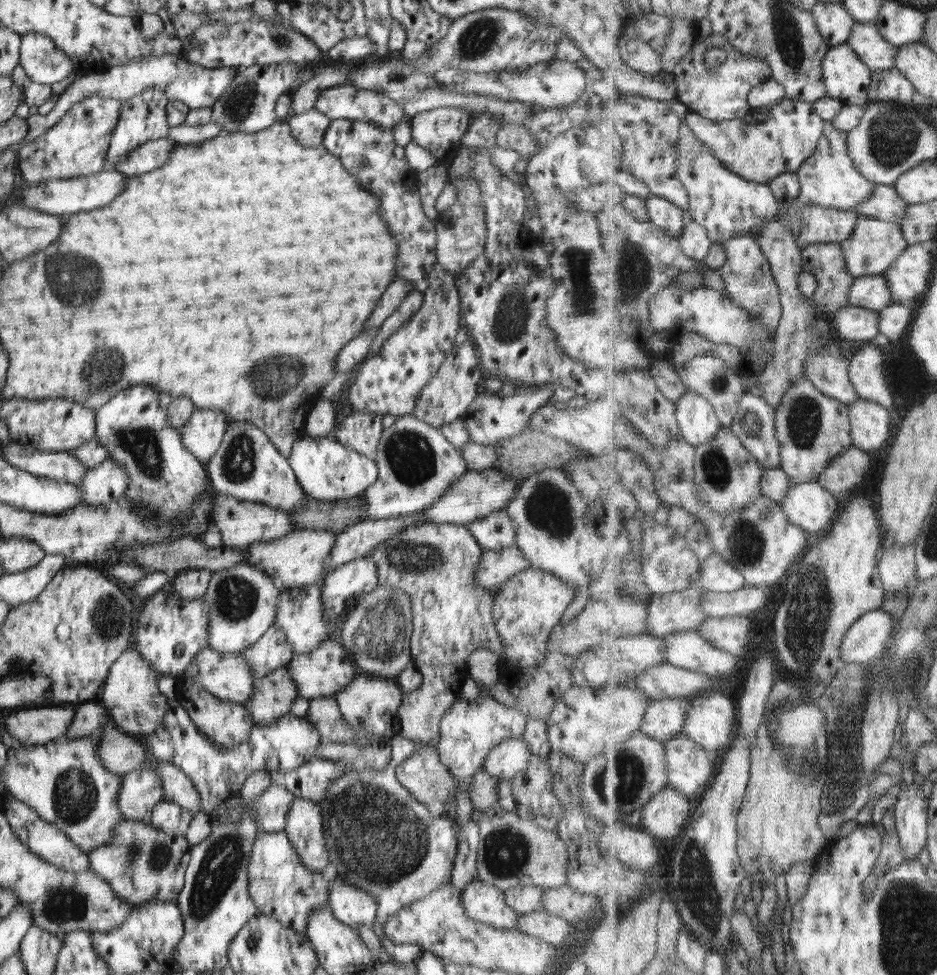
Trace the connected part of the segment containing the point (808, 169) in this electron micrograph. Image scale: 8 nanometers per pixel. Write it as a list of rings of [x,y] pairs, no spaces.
[[[827,121],[826,134],[821,140],[820,151],[807,160],[801,173],[803,194],[795,204],[823,204],[844,210],[857,210],[863,202],[875,195],[879,183],[870,180],[859,168],[851,153],[851,131],[841,129],[836,121]]]

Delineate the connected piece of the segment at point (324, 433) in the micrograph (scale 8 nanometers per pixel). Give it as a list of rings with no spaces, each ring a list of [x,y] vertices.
[[[318,398],[309,408],[305,419],[305,434],[310,437],[328,437],[336,426],[336,404],[330,399]]]

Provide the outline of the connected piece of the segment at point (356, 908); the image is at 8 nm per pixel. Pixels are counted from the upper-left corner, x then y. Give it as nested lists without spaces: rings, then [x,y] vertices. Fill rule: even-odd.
[[[340,876],[336,877],[328,902],[333,915],[355,931],[362,925],[371,925],[378,912],[372,893],[347,883]]]

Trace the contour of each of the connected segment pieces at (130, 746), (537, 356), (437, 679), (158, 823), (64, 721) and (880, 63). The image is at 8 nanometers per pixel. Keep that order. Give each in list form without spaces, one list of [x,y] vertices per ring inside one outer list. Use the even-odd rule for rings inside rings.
[[[109,725],[99,735],[98,760],[102,760],[110,774],[124,776],[131,770],[142,769],[146,764],[146,748],[120,729]]]
[[[483,147],[472,150],[472,157],[475,162],[473,174],[480,183],[485,205],[487,237],[486,248],[480,258],[474,260],[464,272],[454,275],[460,295],[461,318],[466,322],[467,331],[475,344],[485,375],[502,377],[505,381],[516,384],[550,384],[559,380],[566,355],[557,349],[556,335],[549,329],[546,320],[546,302],[554,295],[556,288],[549,256],[540,248],[537,237],[526,225],[527,208],[522,184],[516,188],[516,183],[503,177],[490,162],[490,153]]]
[[[419,523],[413,524],[405,528],[402,532],[399,532],[397,536],[391,538],[390,540],[383,540],[378,546],[375,546],[366,557],[372,559],[377,566],[377,577],[378,584],[380,586],[394,586],[401,590],[407,598],[410,599],[410,604],[412,604],[412,636],[411,636],[411,655],[413,656],[412,664],[418,669],[418,672],[423,676],[423,681],[421,687],[418,690],[410,693],[404,693],[402,704],[399,708],[399,717],[397,719],[397,727],[399,729],[399,734],[403,738],[417,742],[418,744],[432,744],[439,739],[439,727],[440,720],[448,709],[455,703],[455,700],[461,694],[462,683],[469,674],[469,666],[467,664],[467,659],[469,656],[478,649],[486,649],[495,652],[501,659],[505,658],[505,646],[503,645],[501,636],[498,635],[496,623],[493,617],[493,606],[495,603],[495,591],[488,591],[479,587],[475,583],[475,574],[481,561],[481,556],[483,555],[483,549],[477,543],[477,540],[472,536],[472,533],[468,530],[467,526],[464,525],[454,525],[450,523]]]
[[[160,801],[151,812],[151,825],[161,831],[173,832],[178,835],[187,833],[193,815],[179,804]]]
[[[56,705],[33,709],[23,707],[7,715],[4,726],[24,747],[48,745],[65,736],[74,712],[71,705],[66,708],[57,708]]]
[[[859,21],[848,44],[875,70],[891,70],[899,66],[900,47],[888,40],[878,22]]]

